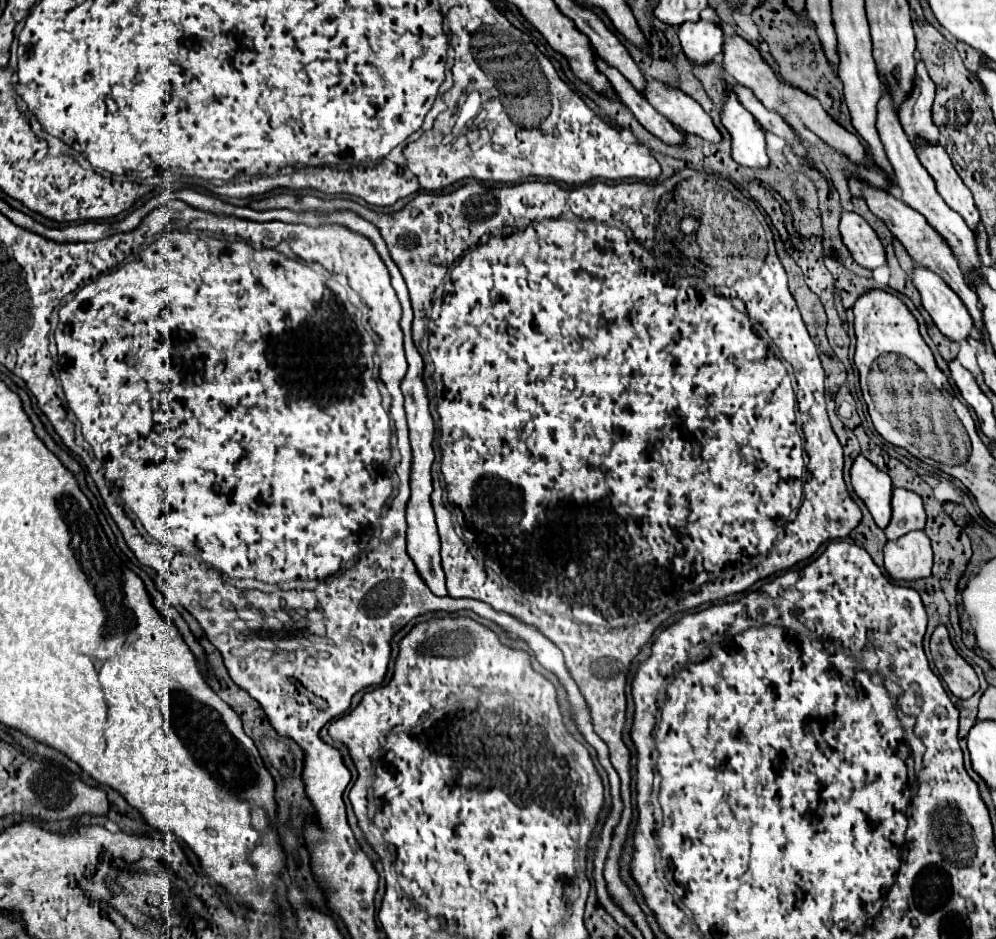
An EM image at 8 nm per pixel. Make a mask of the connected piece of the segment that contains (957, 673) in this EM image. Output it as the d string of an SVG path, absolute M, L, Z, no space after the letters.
M938 626L934 630L930 640L930 652L942 680L954 696L966 700L978 690L978 676L974 668L950 644L946 626Z

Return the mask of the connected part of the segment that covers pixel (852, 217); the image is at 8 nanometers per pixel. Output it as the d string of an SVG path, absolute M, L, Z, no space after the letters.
M842 210L840 234L842 234L842 242L846 244L846 248L852 252L854 260L860 266L874 270L886 262L886 252L882 242L878 240L876 232L858 214L850 214Z

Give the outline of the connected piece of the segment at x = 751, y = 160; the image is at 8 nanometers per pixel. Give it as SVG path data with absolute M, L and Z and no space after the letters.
M722 78L726 84L724 106L722 106L722 124L732 134L732 158L740 166L748 168L768 168L770 158L766 154L764 130L756 124L752 114L740 106L740 100L734 98L732 78Z

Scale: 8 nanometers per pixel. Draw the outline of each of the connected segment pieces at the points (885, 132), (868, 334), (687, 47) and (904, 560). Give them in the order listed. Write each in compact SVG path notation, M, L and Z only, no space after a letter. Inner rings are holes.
M884 82L884 90L882 90L882 98L878 102L878 120L876 120L876 128L878 128L878 134L880 134L880 140L884 144L884 150L886 150L886 156L894 168L894 174L896 174L896 184L902 188L902 200L914 208L916 212L920 212L928 224L934 226L934 230L948 242L948 246L952 248L952 252L956 254L958 258L958 264L964 272L964 276L968 274L970 268L976 268L980 272L980 262L978 262L978 252L976 252L976 242L974 242L974 232L966 226L964 218L960 218L960 214L956 214L954 210L950 210L946 206L946 202L940 198L938 190L936 190L936 184L934 184L934 178L928 174L928 170L924 170L922 162L918 160L916 156L916 150L914 146L908 142L908 136L904 134L904 128L900 126L900 120L898 120L898 112L892 110L892 96L888 94L888 84Z
M868 290L864 292L856 304L854 304L854 332L856 332L856 354L854 354L854 364L858 368L859 383L863 394L864 401L867 405L868 412L872 422L874 422L874 428L880 432L880 436L894 444L894 446L900 446L900 448L906 448L912 456L916 456L916 450L912 450L912 446L908 446L908 438L904 436L898 436L898 430L896 426L892 426L892 422L888 422L888 418L880 416L880 414L874 414L876 412L876 406L872 406L872 398L870 398L870 392L868 392L868 384L866 384L866 376L868 376L868 370L870 370L870 364L880 356L880 354L888 354L888 352L894 352L894 354L904 354L908 356L910 360L914 360L926 374L928 378L932 380L932 384L940 390L948 390L950 384L948 384L948 378L942 374L942 370L936 366L934 362L934 356L932 356L932 350L926 346L926 342L922 340L920 332L918 332L918 322L916 318L912 316L912 312L908 310L908 306L892 292L886 292L886 290ZM910 324L916 324L916 326L910 326ZM916 340L916 342L914 342ZM918 340L922 344L918 344Z
M700 18L696 22L684 22L684 26L678 28L678 36L684 54L696 64L714 60L724 46L722 26L706 18Z
M908 532L884 546L884 566L894 580L918 580L932 574L932 550L924 532Z

